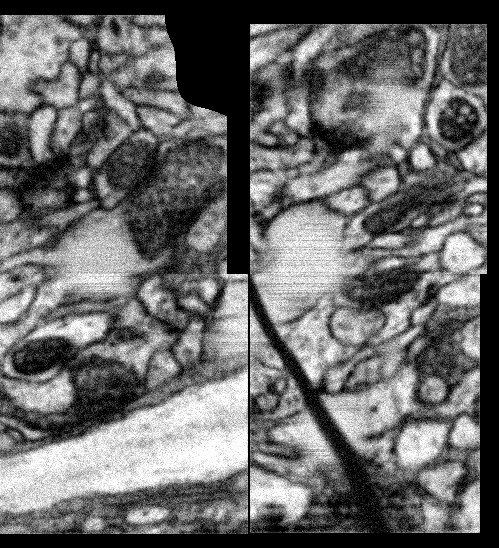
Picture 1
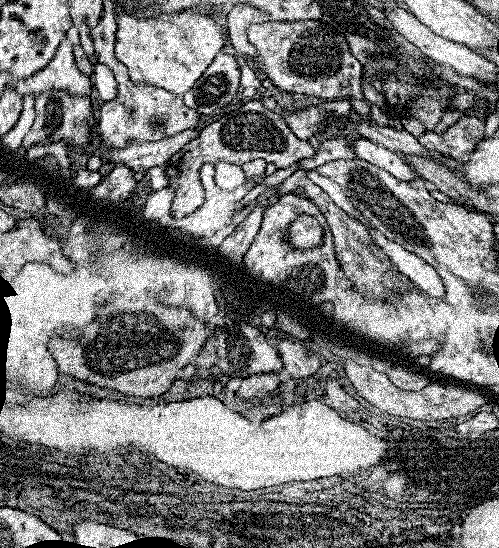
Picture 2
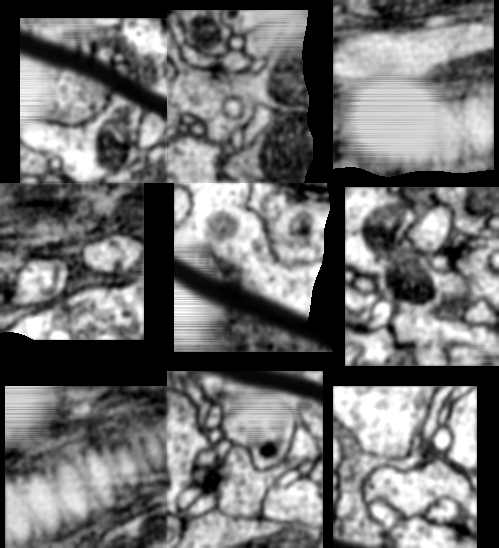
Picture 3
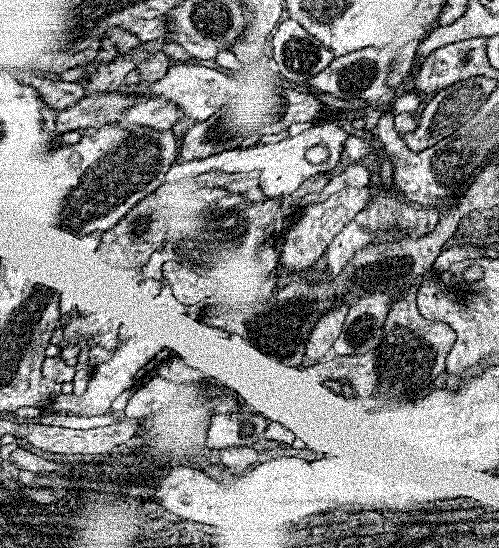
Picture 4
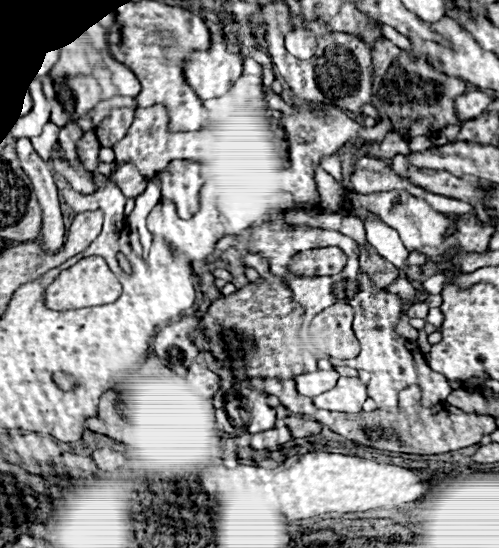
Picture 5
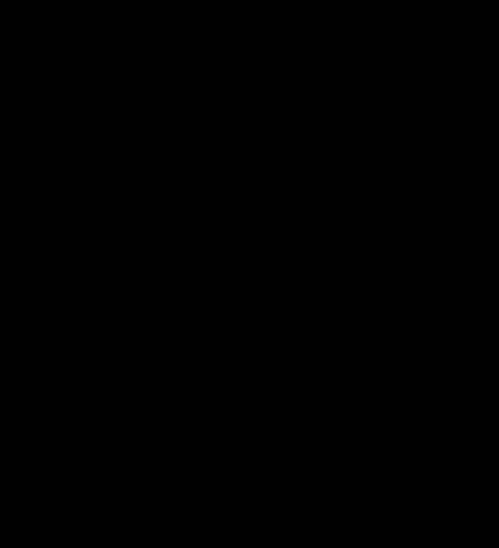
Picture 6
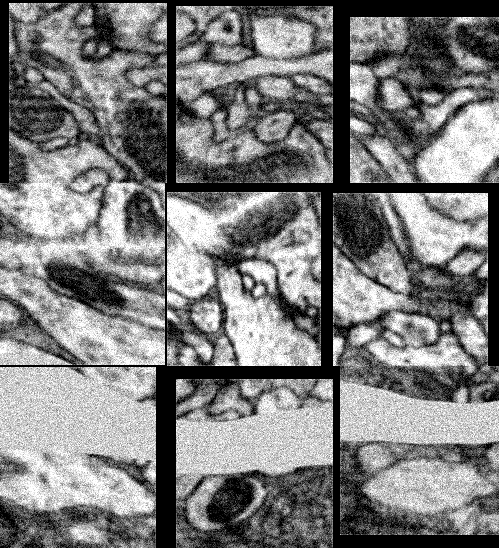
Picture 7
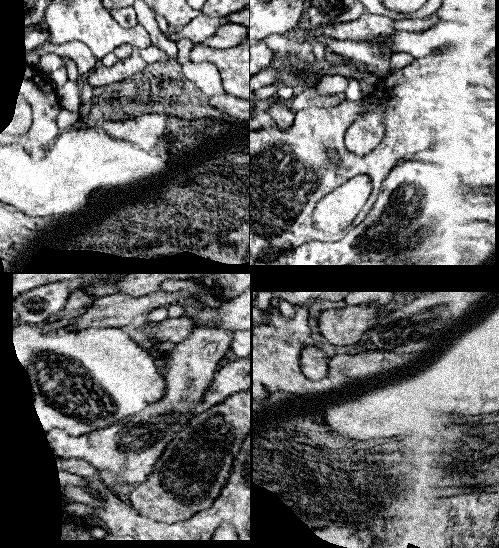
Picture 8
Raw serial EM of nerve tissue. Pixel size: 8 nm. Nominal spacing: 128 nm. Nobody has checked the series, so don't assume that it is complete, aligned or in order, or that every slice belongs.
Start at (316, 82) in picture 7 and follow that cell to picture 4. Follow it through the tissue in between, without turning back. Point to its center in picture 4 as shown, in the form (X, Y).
(147, 114)

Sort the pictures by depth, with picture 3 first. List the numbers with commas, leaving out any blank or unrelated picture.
3, 5, 2, 4, 1, 8, 7

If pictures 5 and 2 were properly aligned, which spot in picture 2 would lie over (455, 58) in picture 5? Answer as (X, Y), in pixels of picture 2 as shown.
(440, 56)

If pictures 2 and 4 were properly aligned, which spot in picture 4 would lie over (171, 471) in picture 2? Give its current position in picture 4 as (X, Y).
(299, 516)

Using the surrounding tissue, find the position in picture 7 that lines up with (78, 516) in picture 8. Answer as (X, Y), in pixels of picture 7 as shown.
(461, 307)

